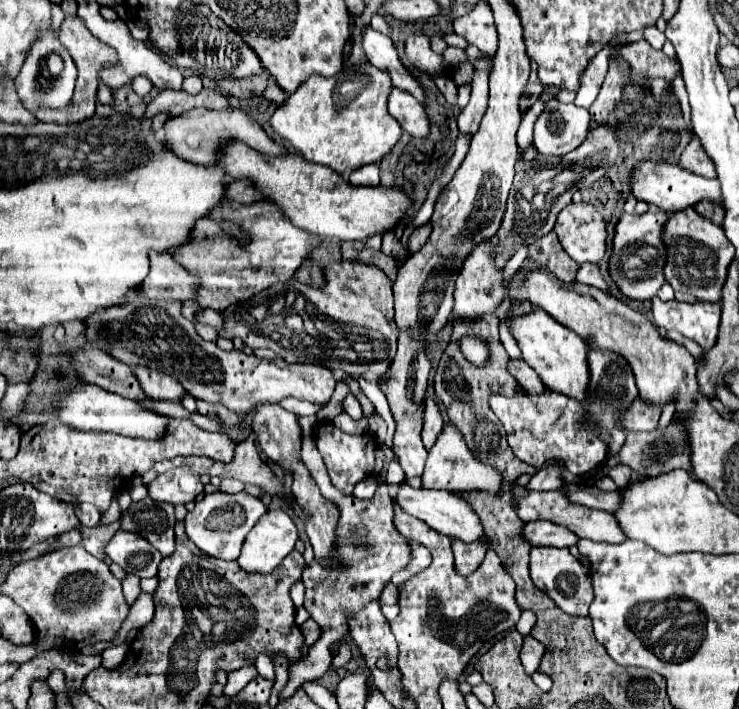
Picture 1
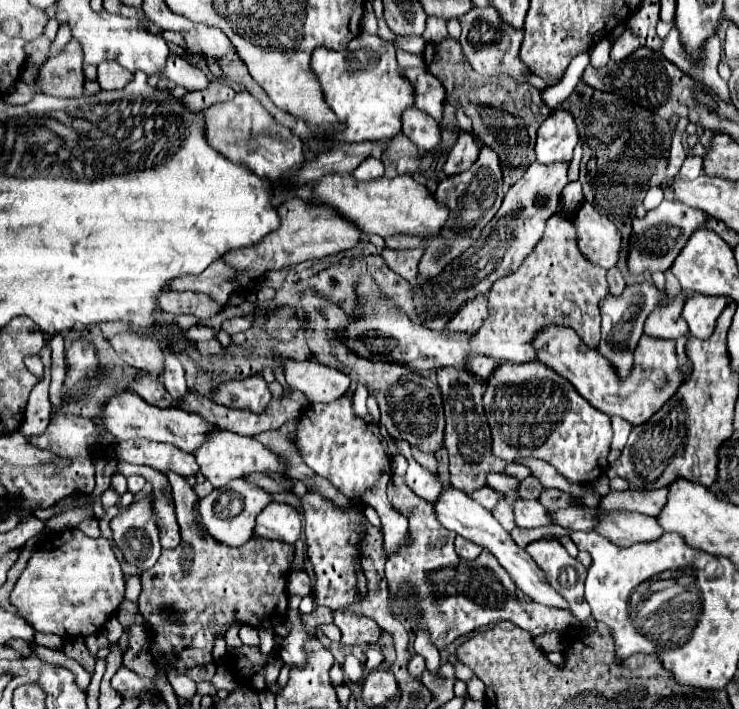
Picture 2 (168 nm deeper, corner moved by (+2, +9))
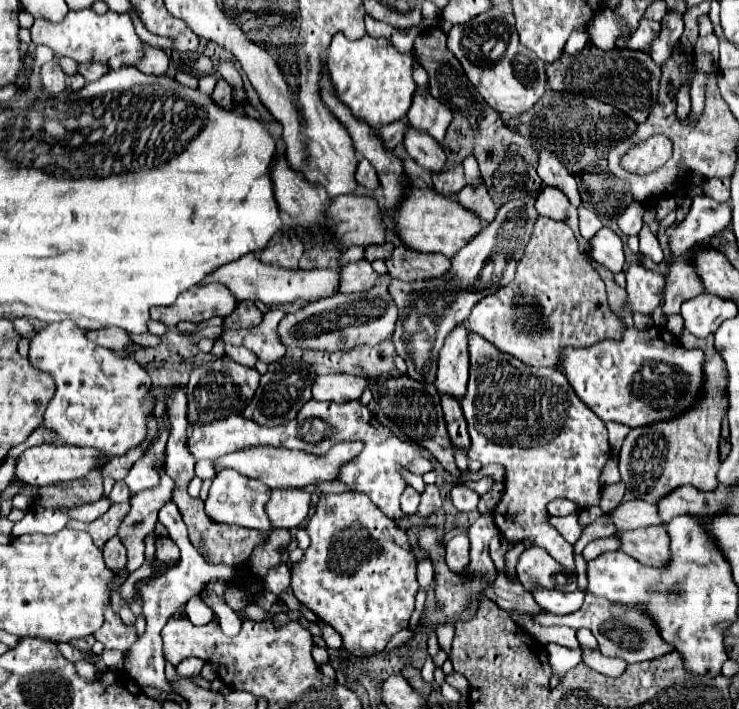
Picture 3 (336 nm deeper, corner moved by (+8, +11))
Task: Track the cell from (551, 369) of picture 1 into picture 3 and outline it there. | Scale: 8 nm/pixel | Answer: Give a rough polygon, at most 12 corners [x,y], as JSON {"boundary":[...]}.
{"boundary":[[663,326],[563,348],[561,370],[603,420],[677,416],[701,350]]}

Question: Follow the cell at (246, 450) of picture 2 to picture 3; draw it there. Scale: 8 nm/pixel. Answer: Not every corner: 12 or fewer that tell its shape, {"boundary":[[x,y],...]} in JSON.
{"boundary":[[339,442],[325,456],[255,446],[217,458],[269,488],[335,480],[363,450]]}

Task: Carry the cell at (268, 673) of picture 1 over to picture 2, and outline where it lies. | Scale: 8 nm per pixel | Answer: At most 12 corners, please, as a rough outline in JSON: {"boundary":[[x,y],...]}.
{"boundary":[[241,626],[239,638],[243,644],[259,644],[255,626]]}

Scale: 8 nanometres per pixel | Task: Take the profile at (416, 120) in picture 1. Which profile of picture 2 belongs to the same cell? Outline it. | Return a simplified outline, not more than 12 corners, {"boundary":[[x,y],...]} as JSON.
{"boundary":[[417,108],[403,112],[401,130],[421,152],[441,140],[439,124]]}

